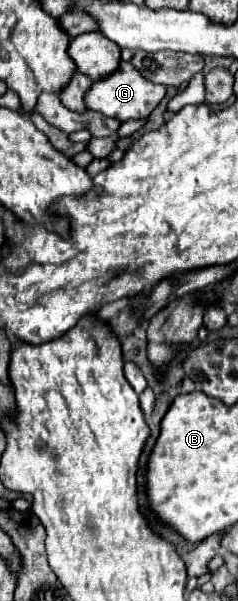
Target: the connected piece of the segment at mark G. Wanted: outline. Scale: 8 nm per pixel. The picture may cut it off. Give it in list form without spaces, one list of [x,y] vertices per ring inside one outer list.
[[[120,62],[120,68],[114,74],[92,84],[84,102],[90,110],[96,110],[96,112],[102,112],[104,116],[126,122],[130,118],[148,118],[152,114],[152,110],[160,104],[164,94],[166,94],[164,86],[148,82],[140,72],[134,70],[134,66],[130,62]]]

